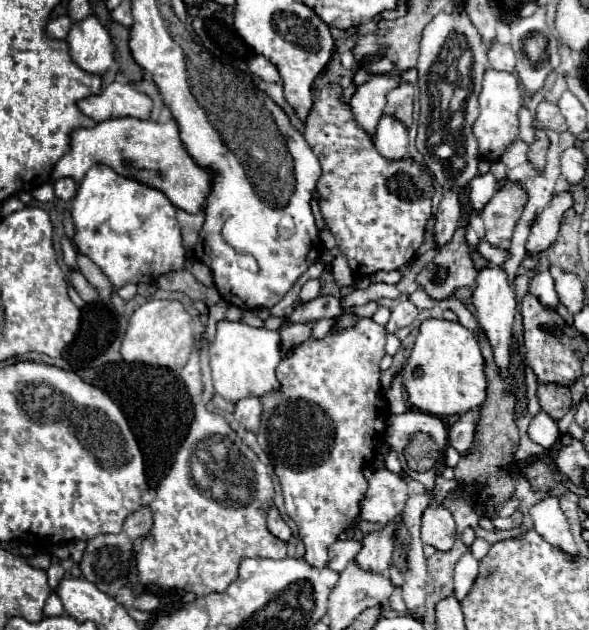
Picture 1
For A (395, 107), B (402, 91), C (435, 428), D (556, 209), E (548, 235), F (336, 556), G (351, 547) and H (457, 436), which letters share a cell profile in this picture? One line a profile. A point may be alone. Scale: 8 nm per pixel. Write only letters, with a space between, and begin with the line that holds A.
A B
C
D E
F G
H

